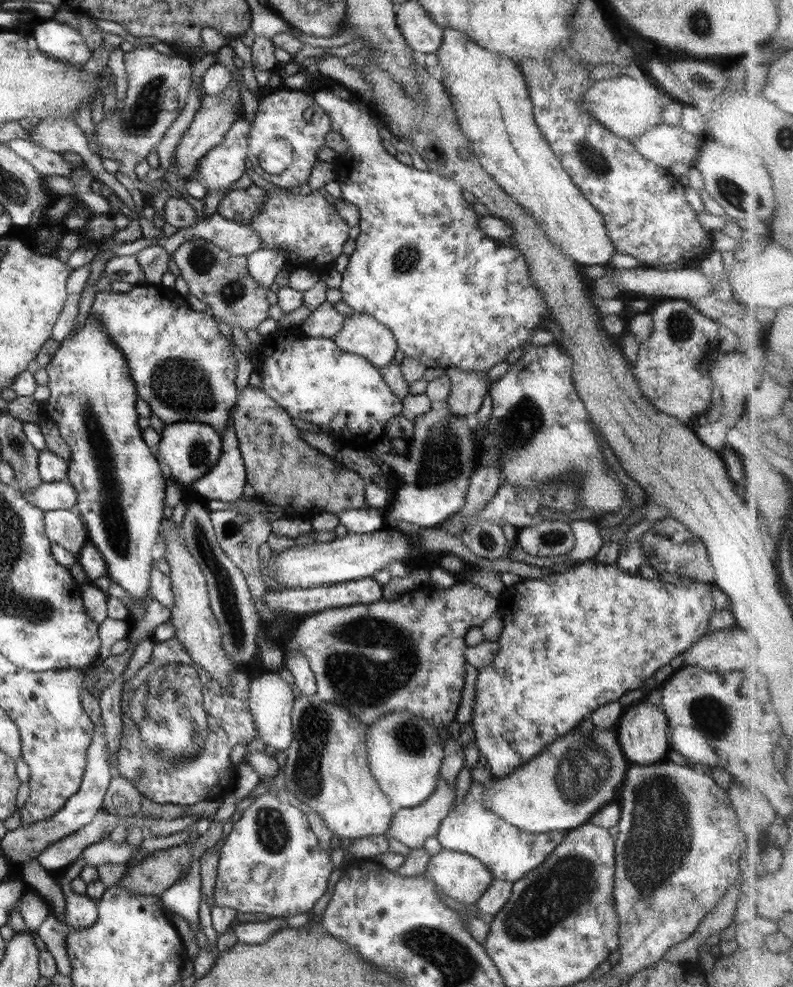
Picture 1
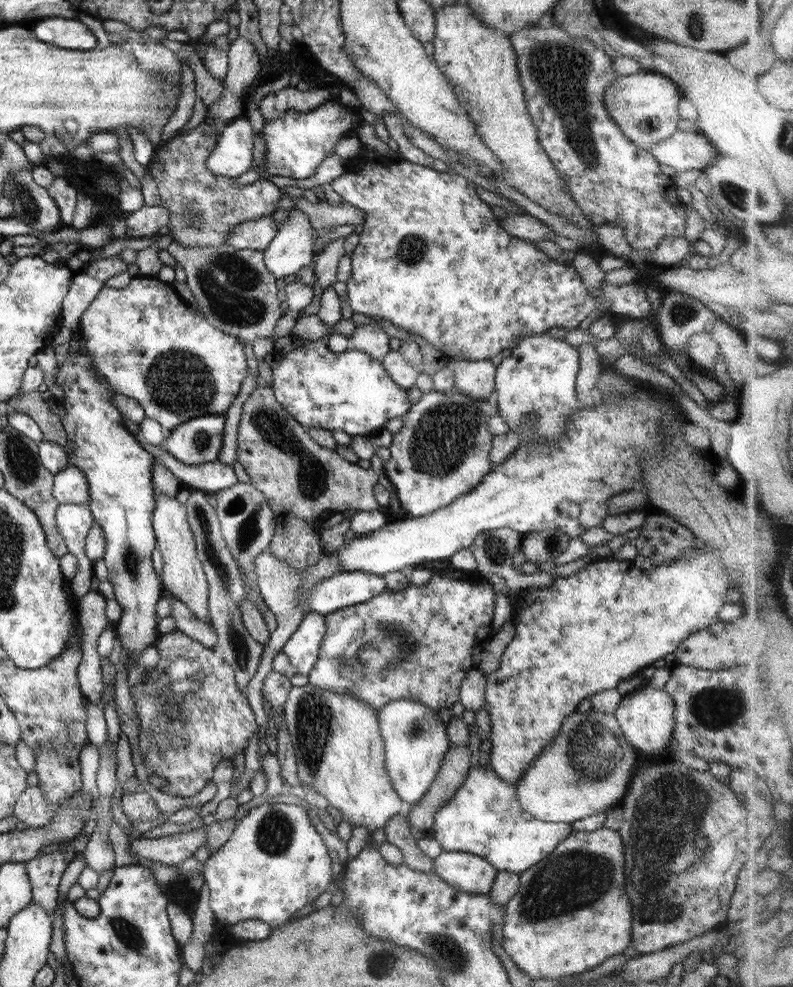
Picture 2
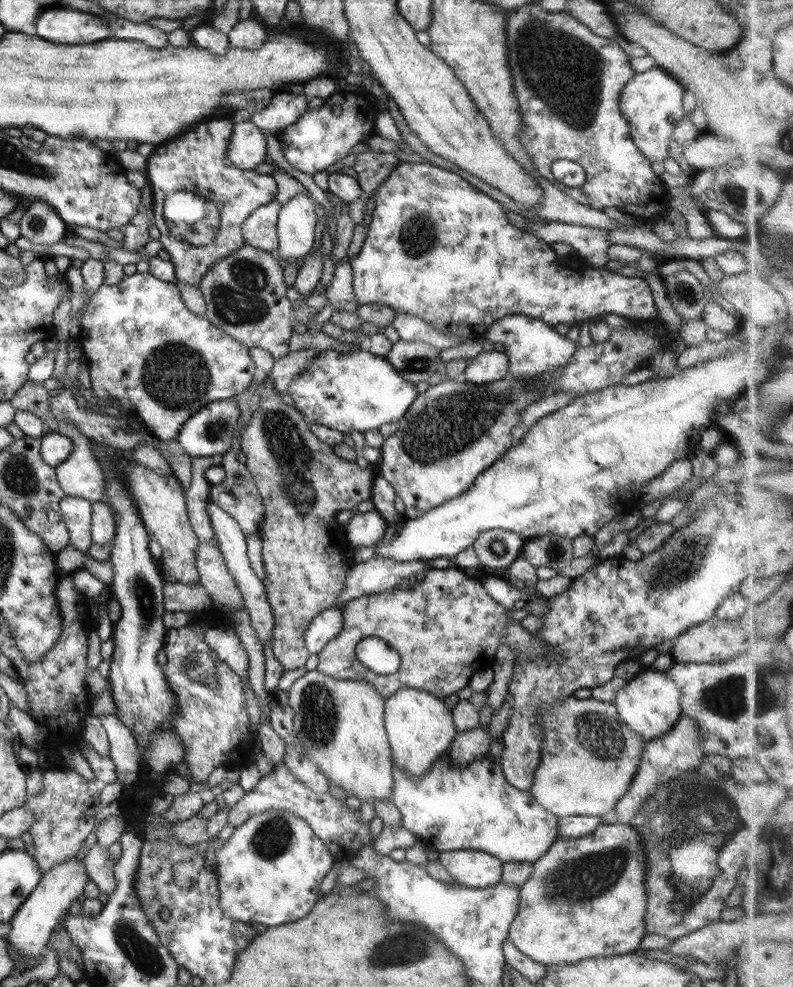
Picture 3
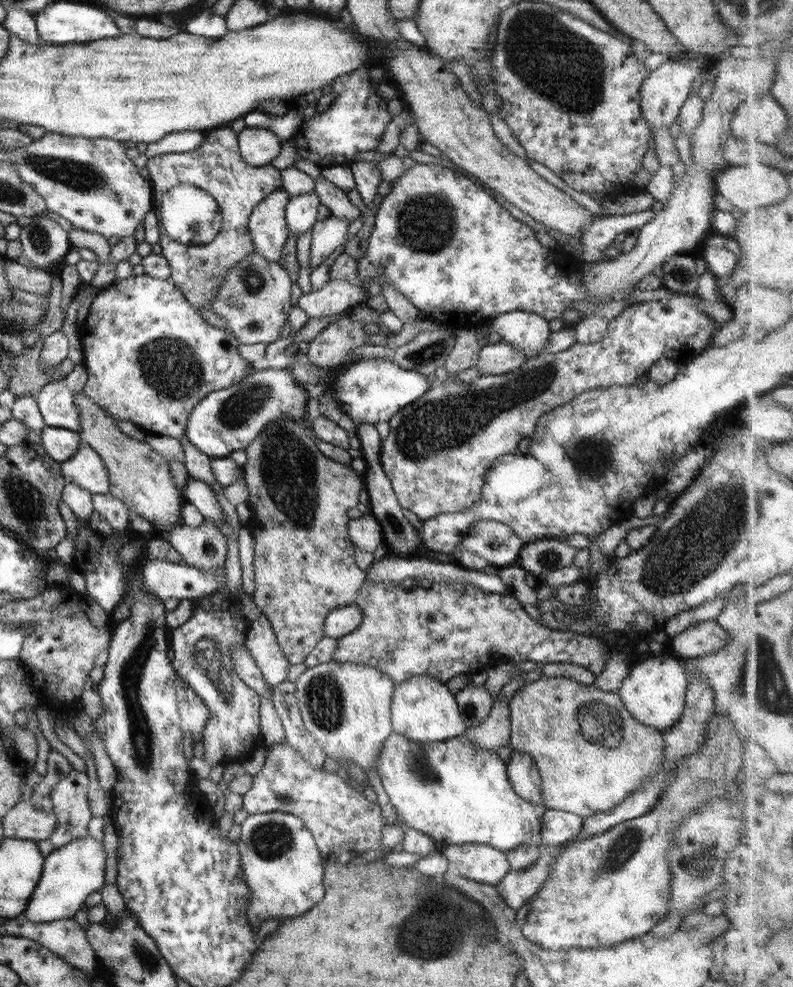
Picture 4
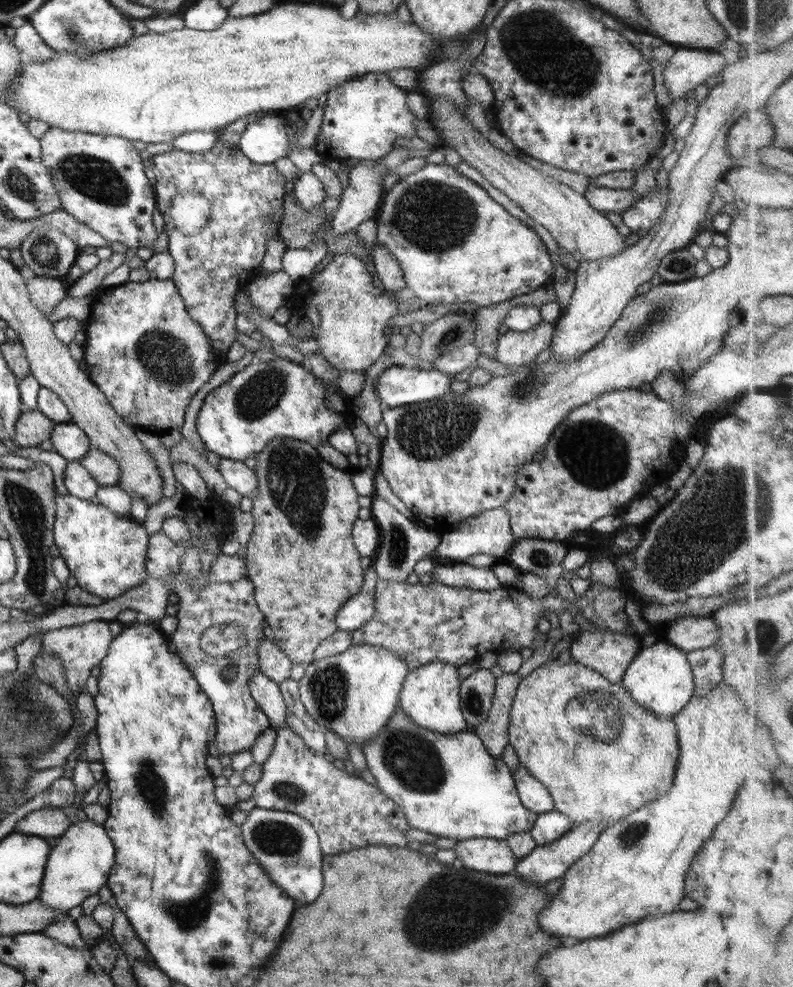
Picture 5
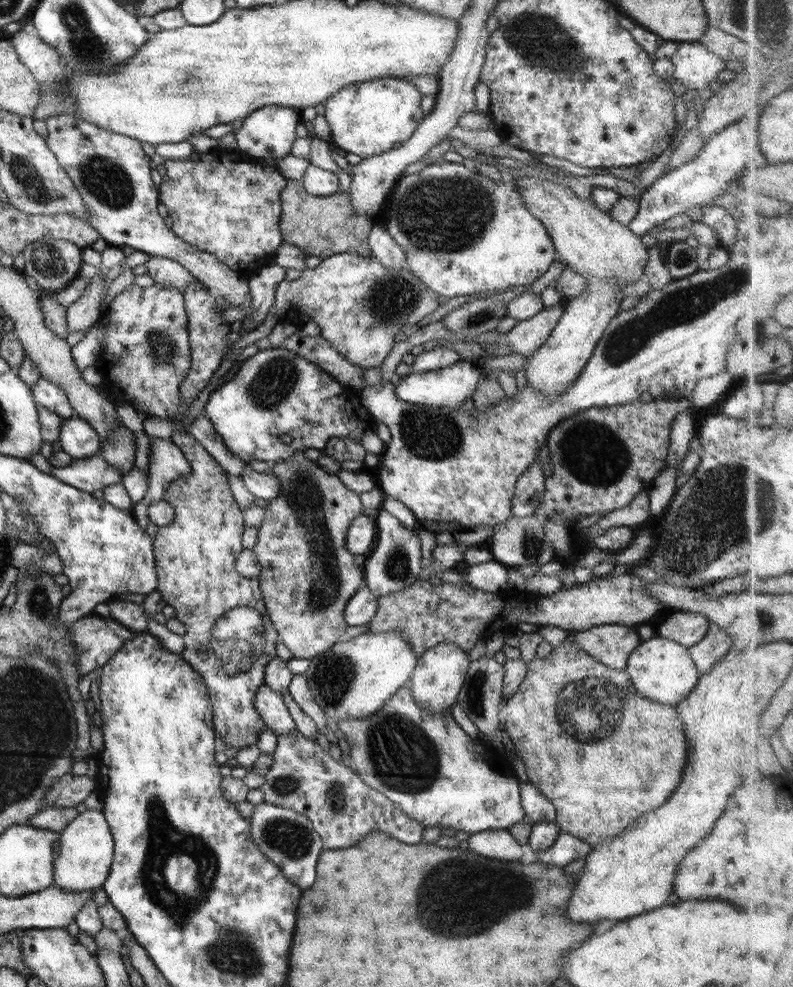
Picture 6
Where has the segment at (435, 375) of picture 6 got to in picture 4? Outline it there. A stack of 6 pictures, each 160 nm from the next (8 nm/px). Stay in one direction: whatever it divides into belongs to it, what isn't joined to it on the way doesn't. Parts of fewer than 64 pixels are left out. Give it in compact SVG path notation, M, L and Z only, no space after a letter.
M366 358L364 360L343 363L343 366L338 366L335 369L337 370L335 374L322 379L322 382L327 384L327 386L324 386L327 388L327 392L322 393L332 395L338 406L342 409L342 412L344 412L344 416L348 416L357 426L360 424L372 424L375 426L378 422L388 422L388 420L392 419L392 416L396 416L395 414L401 408L424 396L433 385L433 383L428 382L426 375L402 368L389 359Z

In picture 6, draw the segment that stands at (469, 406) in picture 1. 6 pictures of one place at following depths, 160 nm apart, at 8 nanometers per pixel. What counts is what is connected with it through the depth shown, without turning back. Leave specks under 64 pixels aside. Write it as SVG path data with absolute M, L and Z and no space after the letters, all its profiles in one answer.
M565 301L555 306L545 307L530 320L518 321L508 333L503 343L512 347L513 352L527 358L537 351L552 334L565 309Z

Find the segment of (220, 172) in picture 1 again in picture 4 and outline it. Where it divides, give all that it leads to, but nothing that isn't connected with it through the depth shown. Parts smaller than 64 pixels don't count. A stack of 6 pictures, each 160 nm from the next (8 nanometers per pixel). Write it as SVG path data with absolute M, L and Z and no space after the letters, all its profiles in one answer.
M248 128L237 134L238 148L242 160L250 166L270 165L281 152L282 142L269 128Z

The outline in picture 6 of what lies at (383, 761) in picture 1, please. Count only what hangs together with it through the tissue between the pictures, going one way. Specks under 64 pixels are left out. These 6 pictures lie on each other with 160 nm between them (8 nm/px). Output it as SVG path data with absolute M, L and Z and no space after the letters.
M438 644L418 658L417 666L407 684L408 690L412 690L414 700L420 703L423 709L431 713L450 711L452 704L457 703L469 665L468 651L458 648L456 644Z

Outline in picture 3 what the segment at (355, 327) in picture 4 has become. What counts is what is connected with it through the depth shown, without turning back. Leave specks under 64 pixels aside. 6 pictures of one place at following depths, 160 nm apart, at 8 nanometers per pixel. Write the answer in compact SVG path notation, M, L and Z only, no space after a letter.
M302 349L290 352L282 358L275 360L269 376L278 390L283 391L292 381L294 374L304 372L310 366L315 354L317 354L316 349Z

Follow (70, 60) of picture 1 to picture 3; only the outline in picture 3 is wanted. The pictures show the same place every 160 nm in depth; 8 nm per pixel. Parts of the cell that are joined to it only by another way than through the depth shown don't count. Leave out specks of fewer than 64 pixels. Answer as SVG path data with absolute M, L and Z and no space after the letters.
M56 5L45 7L35 24L36 35L58 44L92 44L108 39L108 33L100 16Z

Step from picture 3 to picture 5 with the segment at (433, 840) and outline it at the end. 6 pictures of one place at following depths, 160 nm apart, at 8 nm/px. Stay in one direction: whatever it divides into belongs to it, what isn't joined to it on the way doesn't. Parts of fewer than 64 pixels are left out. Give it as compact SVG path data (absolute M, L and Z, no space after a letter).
M397 707L380 732L363 744L363 752L377 787L402 809L412 829L457 841L480 837L504 840L517 832L529 832L536 820L537 814L521 803L513 772L501 758L492 757L481 738L470 730L436 732L416 724Z

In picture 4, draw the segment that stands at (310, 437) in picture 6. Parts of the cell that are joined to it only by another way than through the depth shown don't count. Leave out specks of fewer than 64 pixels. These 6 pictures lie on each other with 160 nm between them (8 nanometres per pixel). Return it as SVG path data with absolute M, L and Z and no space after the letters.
M258 366L242 380L228 388L209 392L192 409L185 435L196 448L211 457L230 457L236 450L245 448L268 425L280 419L292 419L301 425L305 422L309 391L296 383L290 369L268 369Z

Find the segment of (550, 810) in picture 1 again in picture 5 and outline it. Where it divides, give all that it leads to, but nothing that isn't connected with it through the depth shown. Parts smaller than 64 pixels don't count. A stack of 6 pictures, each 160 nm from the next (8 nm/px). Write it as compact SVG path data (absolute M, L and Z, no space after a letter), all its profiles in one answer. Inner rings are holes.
M576 661L567 664L547 662L521 678L509 712L509 744L516 751L520 765L525 766L552 795L553 810L568 816L574 827L596 822L604 829L668 792L675 779L679 754L673 719L644 708L621 683L614 684L596 670ZM590 740L602 742L602 750L596 750Z

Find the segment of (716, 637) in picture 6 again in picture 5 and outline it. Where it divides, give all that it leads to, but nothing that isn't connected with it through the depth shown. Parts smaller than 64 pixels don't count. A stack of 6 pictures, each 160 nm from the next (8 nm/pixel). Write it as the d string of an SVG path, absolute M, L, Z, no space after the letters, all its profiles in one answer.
M716 645L710 646L710 648L702 648L696 652L688 652L687 660L694 673L693 697L706 696L720 682L723 682L724 656Z

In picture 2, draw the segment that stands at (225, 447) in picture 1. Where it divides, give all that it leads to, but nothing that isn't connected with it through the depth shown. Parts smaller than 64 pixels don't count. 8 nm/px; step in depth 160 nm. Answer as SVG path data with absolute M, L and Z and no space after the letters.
M140 433L135 434L135 437L144 450L174 474L180 485L212 494L226 490L238 482L234 469L230 465L220 463L218 460L193 465L184 464L184 461L172 456L164 446L156 446L142 440Z

